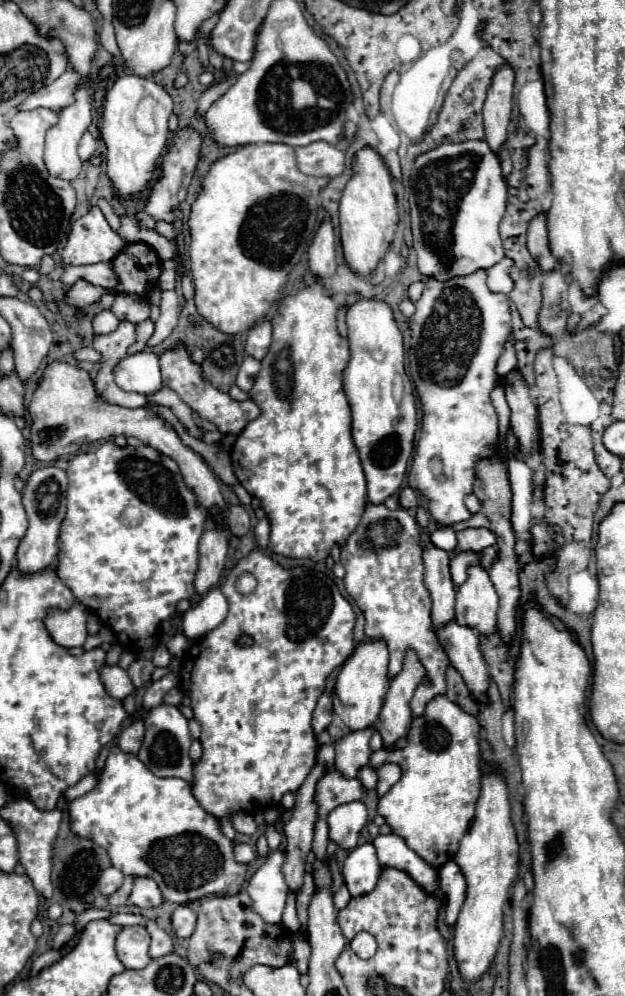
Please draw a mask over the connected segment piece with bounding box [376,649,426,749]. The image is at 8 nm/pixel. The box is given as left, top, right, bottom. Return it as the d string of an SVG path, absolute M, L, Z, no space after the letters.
M408 649L404 657L404 667L390 681L382 711L376 721L376 729L380 731L386 749L390 749L400 737L406 735L412 719L408 703L414 695L414 689L424 681L426 681L426 669L422 667L414 649Z

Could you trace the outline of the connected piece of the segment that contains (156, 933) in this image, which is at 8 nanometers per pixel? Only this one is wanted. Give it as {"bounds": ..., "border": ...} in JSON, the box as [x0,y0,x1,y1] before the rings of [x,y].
{"bounds":[146,921,174,957],"border":[[[150,921],[146,925],[146,929],[148,929],[150,937],[152,937],[152,943],[150,943],[150,955],[152,957],[164,957],[164,955],[168,955],[168,953],[174,951],[174,945],[172,945],[170,935],[166,931],[162,931],[156,925],[156,921]]]}

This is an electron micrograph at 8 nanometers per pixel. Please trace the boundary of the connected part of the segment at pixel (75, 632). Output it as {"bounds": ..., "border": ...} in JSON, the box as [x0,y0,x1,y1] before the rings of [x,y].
{"bounds":[46,603,88,647],"border":[[[74,603],[68,611],[52,609],[46,617],[48,633],[62,647],[82,647],[88,636],[86,620],[88,609],[82,603]]]}

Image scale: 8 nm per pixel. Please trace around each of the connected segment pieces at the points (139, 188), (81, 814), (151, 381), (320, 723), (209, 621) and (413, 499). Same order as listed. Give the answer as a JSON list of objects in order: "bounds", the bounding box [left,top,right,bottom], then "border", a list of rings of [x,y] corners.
[{"bounds":[102,75,174,197],"border":[[[124,75],[116,79],[106,91],[106,103],[102,111],[102,139],[108,149],[108,175],[114,191],[120,197],[140,197],[156,173],[156,159],[162,155],[168,141],[168,117],[172,109],[174,103],[168,91],[156,81],[142,79],[138,75]]]},{"bounds":[70,747,248,903],"border":[[[120,747],[110,749],[98,785],[70,803],[70,825],[76,835],[106,847],[112,865],[124,875],[154,879],[164,899],[172,903],[188,903],[208,895],[236,895],[246,879],[248,865],[234,859],[234,843],[220,831],[216,817],[200,807],[192,787],[182,779],[156,777],[136,755],[124,753]]]},{"bounds":[114,351,162,395],"border":[[[142,351],[124,357],[114,367],[114,381],[124,391],[134,391],[142,395],[158,391],[162,387],[158,355]]]},{"bounds":[312,695,332,733],"border":[[[322,695],[318,699],[318,705],[314,709],[314,717],[312,717],[312,727],[316,733],[324,731],[332,721],[332,699],[328,695]]]},{"bounds":[182,587,228,639],"border":[[[218,587],[210,589],[200,601],[196,601],[184,615],[182,615],[182,631],[190,639],[202,639],[208,631],[218,627],[226,617],[228,603],[226,597]]]},{"bounds":[400,487,418,509],"border":[[[412,487],[402,489],[402,493],[400,493],[400,505],[404,509],[414,509],[418,505],[418,497],[416,497],[416,491]]]}]

